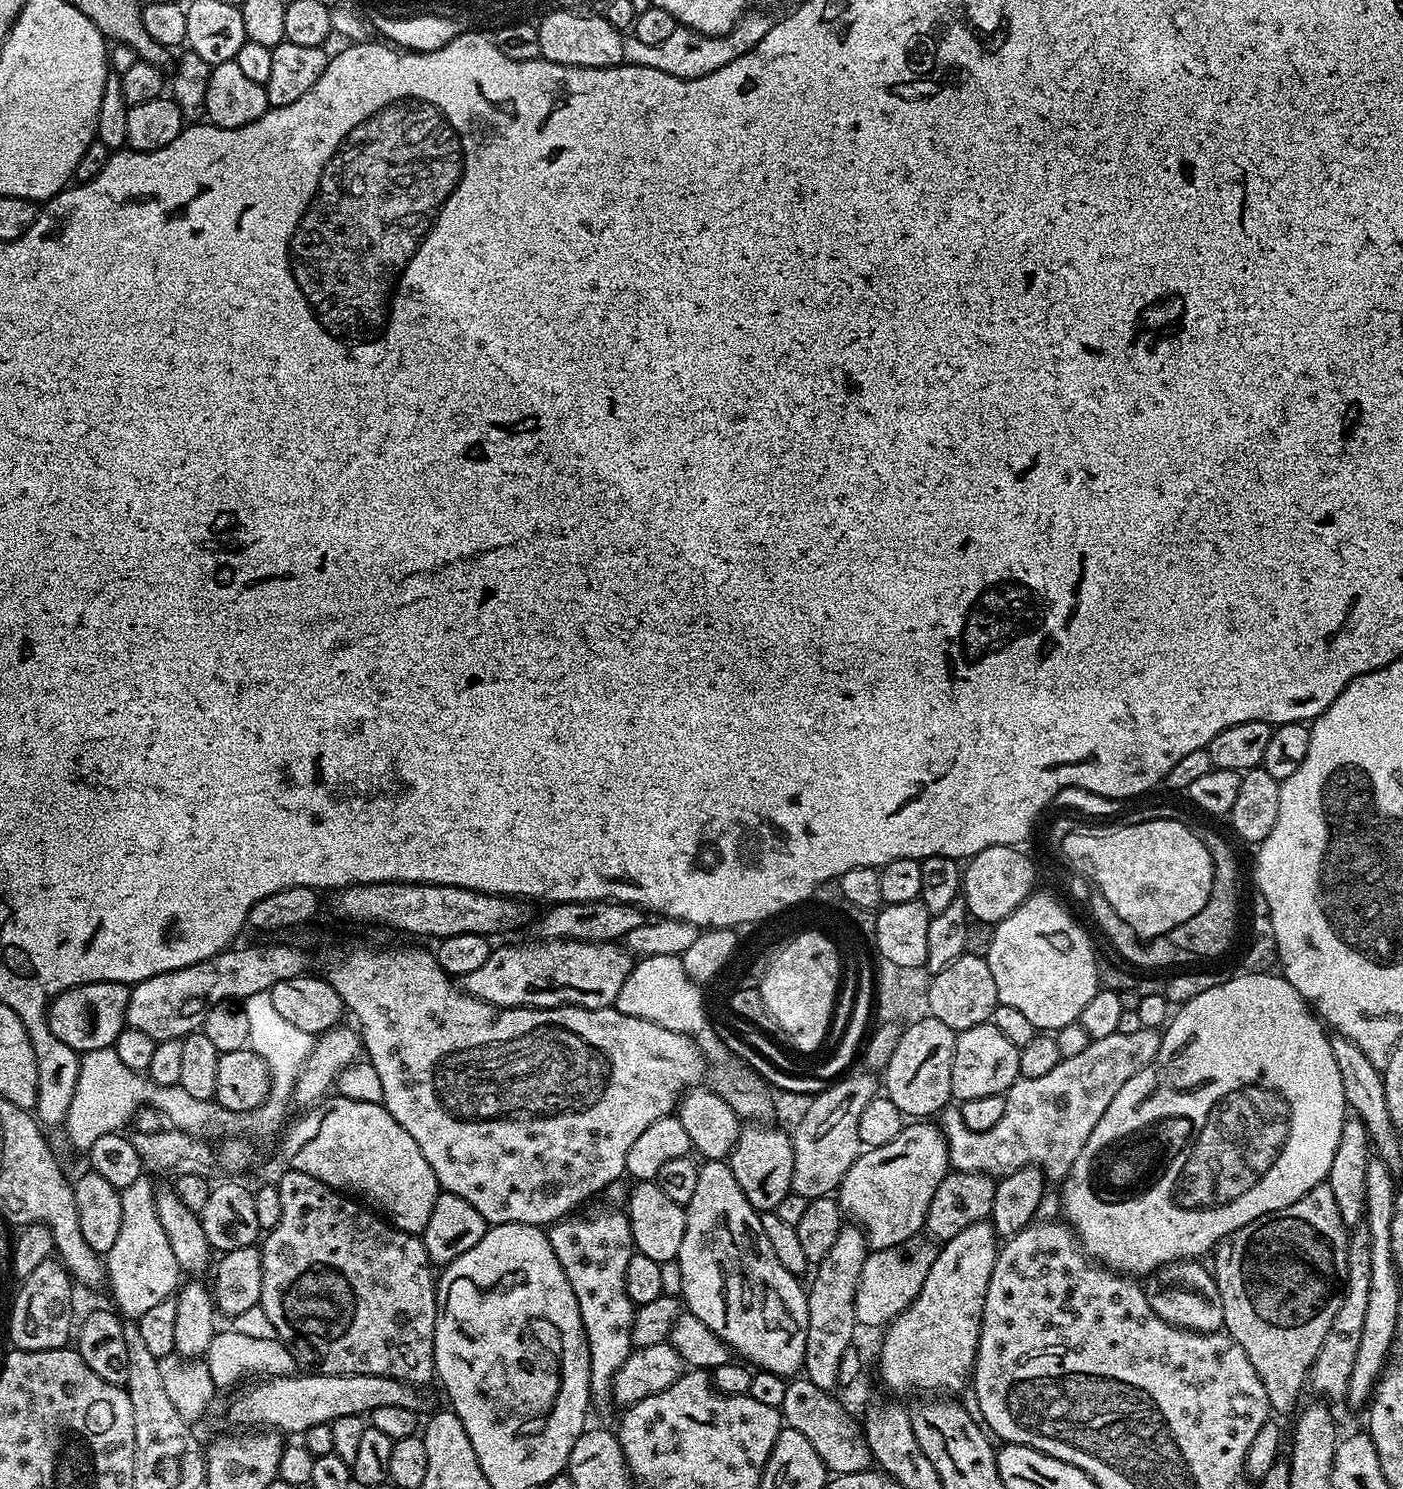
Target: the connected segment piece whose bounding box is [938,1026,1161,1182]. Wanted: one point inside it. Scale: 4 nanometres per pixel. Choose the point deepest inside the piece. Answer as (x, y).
(1047, 1120)

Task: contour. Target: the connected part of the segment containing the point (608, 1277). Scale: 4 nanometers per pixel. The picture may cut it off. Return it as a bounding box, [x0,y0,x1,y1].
[547,1208,636,1405]

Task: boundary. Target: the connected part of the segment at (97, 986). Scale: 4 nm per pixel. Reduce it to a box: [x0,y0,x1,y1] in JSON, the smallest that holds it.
[48,982,131,1054]

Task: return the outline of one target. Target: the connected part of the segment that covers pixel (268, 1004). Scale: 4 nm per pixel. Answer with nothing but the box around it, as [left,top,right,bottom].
[232,992,316,1130]

